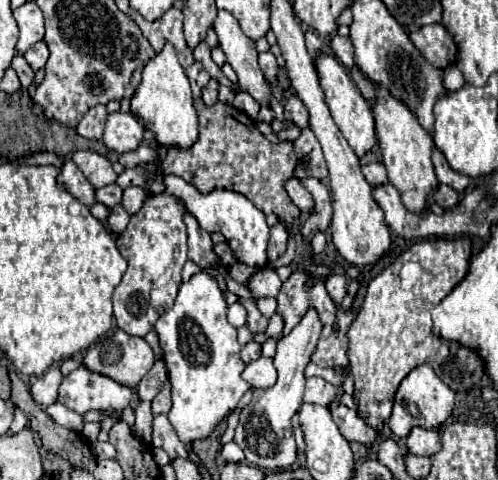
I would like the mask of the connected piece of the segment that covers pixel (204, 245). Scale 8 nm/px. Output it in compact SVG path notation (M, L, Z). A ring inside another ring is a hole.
M184 211L184 223L187 227L188 259L200 267L216 265L218 257L212 251L210 235L196 223L196 217L190 211Z

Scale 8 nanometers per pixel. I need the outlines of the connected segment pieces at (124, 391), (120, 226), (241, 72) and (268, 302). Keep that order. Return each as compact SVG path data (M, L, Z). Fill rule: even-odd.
M80 365L64 377L58 391L58 403L80 415L92 409L120 415L124 407L136 407L138 395L134 395L130 387L124 387L104 375L90 373L84 365Z
M120 205L114 207L112 213L110 213L110 217L108 217L110 231L112 231L116 237L122 235L122 233L124 233L124 227L128 227L128 219L130 219L130 215L128 215Z
M218 11L214 31L220 47L224 45L224 53L238 75L242 91L250 93L260 107L272 107L272 91L262 69L258 67L256 43L242 33L238 21L228 11Z
M264 297L264 299L256 299L258 309L262 311L262 315L272 317L276 313L276 299L274 297Z

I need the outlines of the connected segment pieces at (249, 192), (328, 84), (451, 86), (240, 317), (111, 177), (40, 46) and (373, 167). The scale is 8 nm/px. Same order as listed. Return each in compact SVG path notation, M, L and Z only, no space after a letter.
M196 99L194 107L200 119L198 139L188 149L180 149L178 145L168 147L168 153L160 163L162 173L176 175L186 183L192 183L204 195L208 191L214 191L216 187L242 193L266 215L276 213L278 219L284 221L290 229L292 219L300 215L298 207L284 191L284 183L292 177L296 167L292 141L270 143L262 137L256 123L232 105L218 101L216 105L206 107L202 99Z
M320 53L318 57L318 77L320 77L320 85L324 89L326 95L326 105L330 107L330 113L334 117L334 123L338 125L338 129L342 131L344 139L348 141L348 145L356 151L358 157L364 157L376 143L376 133L374 133L374 117L370 111L370 103L360 95L358 87L354 85L352 77L346 73L346 69L338 63L336 57L328 55L328 53Z
M456 65L446 69L446 75L444 75L444 89L446 91L458 91L464 83L466 83L464 75L460 73L460 69Z
M234 303L228 307L228 323L236 329L246 325L246 309L240 303Z
M76 151L72 157L70 157L78 167L80 171L86 175L86 179L96 187L104 187L104 185L110 185L118 179L118 175L114 173L110 161L100 155L100 153L94 153L94 151Z
M38 41L36 45L32 45L32 47L24 53L26 61L30 63L30 67L32 67L34 71L38 71L38 69L42 69L42 67L46 65L48 55L50 55L50 51L48 51L48 45L46 45L44 41Z
M368 163L368 165L362 167L362 173L366 175L366 181L372 187L378 187L378 185L388 183L388 173L384 171L384 165L382 163Z

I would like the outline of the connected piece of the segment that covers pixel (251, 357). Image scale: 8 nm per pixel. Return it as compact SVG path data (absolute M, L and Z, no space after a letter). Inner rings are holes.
M250 341L248 345L244 345L244 347L242 347L240 357L242 357L242 361L244 361L246 365L248 365L248 363L252 363L252 361L256 361L256 359L260 357L260 345L258 345L258 343L254 343L254 341Z

